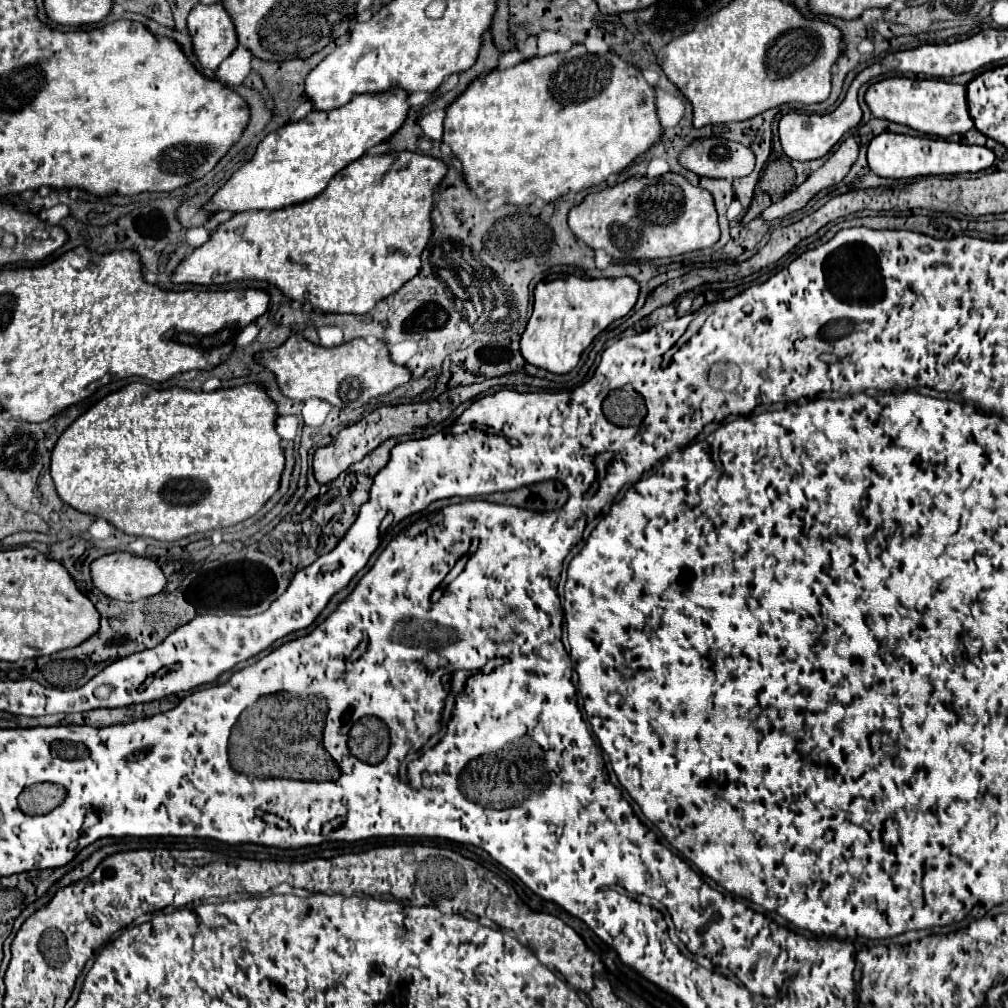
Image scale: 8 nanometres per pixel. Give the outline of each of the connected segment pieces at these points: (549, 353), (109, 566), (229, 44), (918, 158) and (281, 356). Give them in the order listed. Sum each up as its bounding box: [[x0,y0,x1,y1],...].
[[519,275,639,373],[91,551,165,601],[187,3,237,71],[867,133,995,179],[259,335,411,407]]

